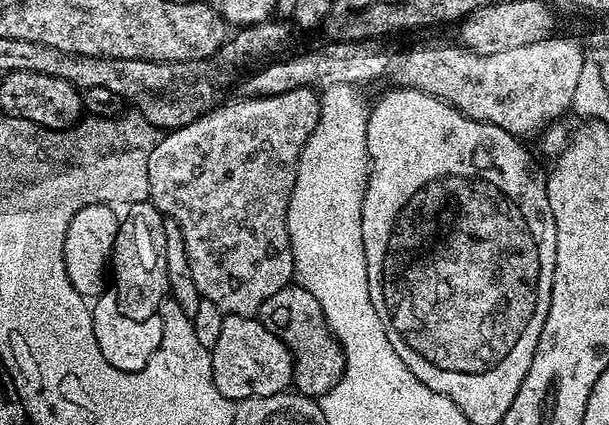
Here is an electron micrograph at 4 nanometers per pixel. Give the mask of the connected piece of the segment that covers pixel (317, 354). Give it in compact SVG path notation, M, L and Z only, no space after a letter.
M293 282L278 294L270 294L266 302L262 302L258 319L270 334L274 334L290 350L292 355L291 387L301 396L319 398L331 390L344 376L344 351L336 340L336 335L328 329L326 318L322 314L322 306L318 306L318 298L310 294L310 290Z

